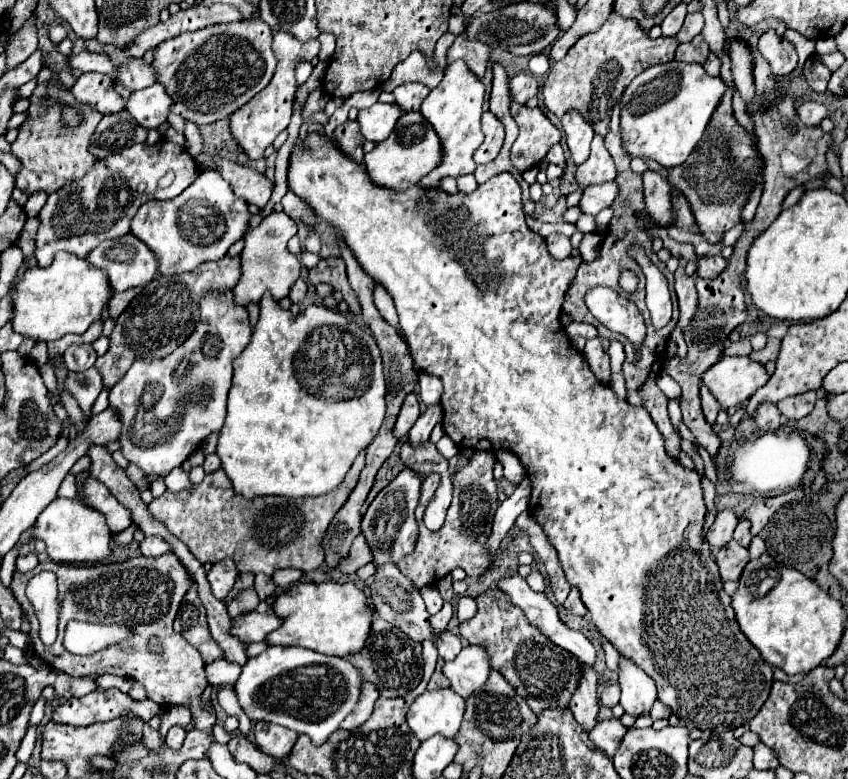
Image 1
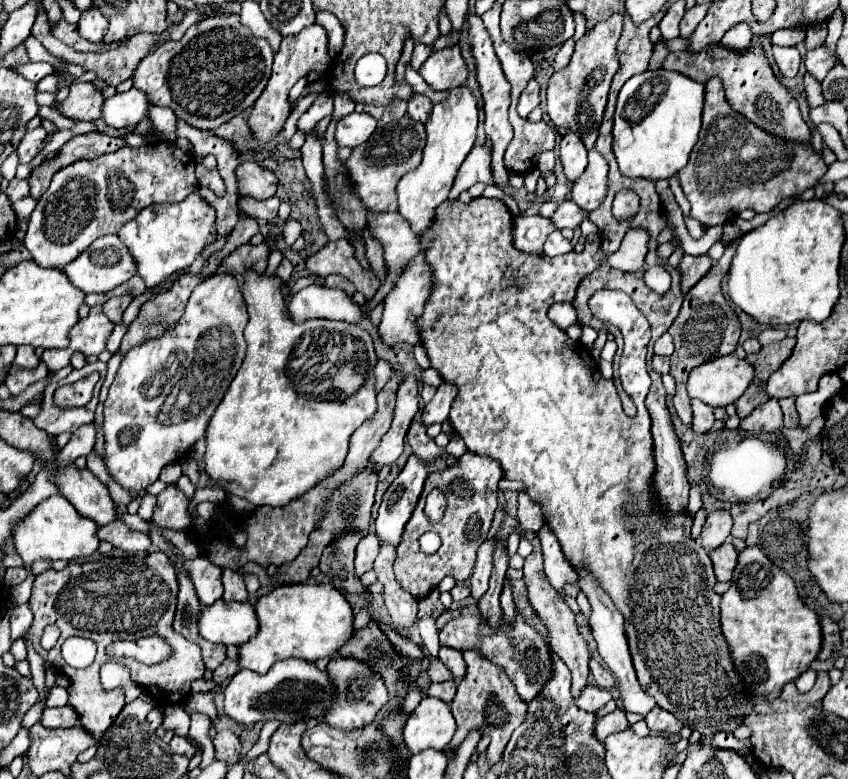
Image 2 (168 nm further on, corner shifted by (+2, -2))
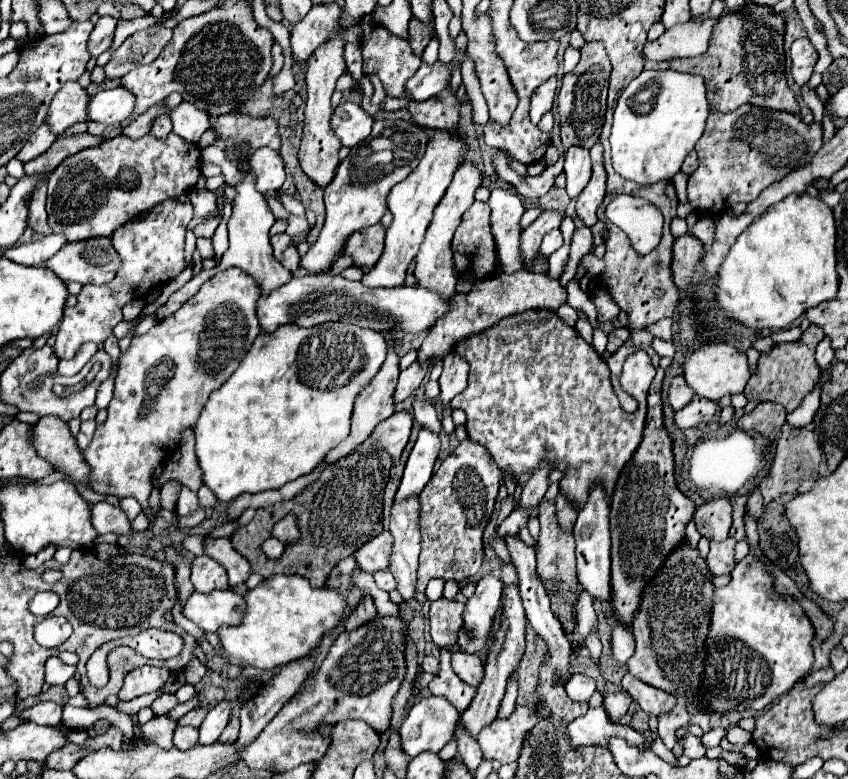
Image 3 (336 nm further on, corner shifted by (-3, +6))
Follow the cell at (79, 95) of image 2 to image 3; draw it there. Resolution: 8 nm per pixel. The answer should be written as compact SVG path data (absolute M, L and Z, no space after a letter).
M67 82L51 100L45 122L51 134L61 136L69 126L87 120L87 92L79 82Z

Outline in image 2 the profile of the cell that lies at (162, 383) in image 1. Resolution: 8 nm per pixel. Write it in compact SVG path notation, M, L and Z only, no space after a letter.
M210 276L198 284L188 300L182 322L178 322L166 336L150 340L146 344L130 350L118 374L110 386L108 398L104 402L104 448L106 466L116 482L126 490L142 490L156 482L160 470L166 464L180 460L196 440L206 436L206 428L220 400L224 398L230 382L234 380L244 356L246 340L244 328L248 324L248 312L244 298L238 290L234 276Z

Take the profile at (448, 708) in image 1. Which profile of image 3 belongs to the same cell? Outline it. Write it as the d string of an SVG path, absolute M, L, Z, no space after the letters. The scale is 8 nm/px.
M439 696L419 700L399 728L401 750L415 758L421 752L439 752L455 732L459 712Z

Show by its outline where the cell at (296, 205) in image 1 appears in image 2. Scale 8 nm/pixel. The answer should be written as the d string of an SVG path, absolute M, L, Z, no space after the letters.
M276 195L264 202L258 202L258 200L254 202L250 198L238 198L238 206L244 214L256 216L256 219L266 220L266 222L272 222L277 218L280 203L281 200Z

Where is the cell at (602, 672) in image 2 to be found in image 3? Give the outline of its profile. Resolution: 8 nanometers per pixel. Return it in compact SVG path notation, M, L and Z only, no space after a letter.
M625 674L623 676L623 682L621 682L621 688L625 692L629 692L633 696L635 702L641 704L641 710L649 716L663 716L663 714L669 714L675 704L677 704L677 698L669 692L663 692L659 688L653 688L641 680L637 680L635 676L631 674Z

